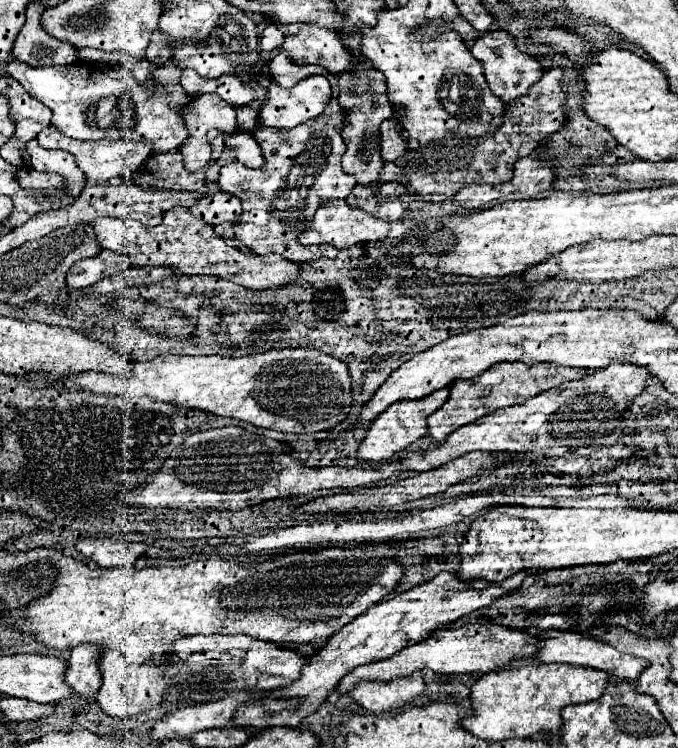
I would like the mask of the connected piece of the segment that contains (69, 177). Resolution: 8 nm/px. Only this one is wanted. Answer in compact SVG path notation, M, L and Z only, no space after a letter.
M30 140L28 144L28 154L30 154L30 164L34 170L42 172L54 172L66 178L66 194L78 196L80 188L84 186L86 178L82 176L80 168L74 164L74 158L68 152L62 150L46 150L38 146L38 140Z

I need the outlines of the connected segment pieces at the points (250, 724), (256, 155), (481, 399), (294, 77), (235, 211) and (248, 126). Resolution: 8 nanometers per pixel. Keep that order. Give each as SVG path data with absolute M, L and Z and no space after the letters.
M440 572L430 582L414 586L406 592L400 592L400 594L372 606L366 614L354 618L338 634L334 634L328 640L328 644L310 658L310 664L306 664L302 668L302 674L294 684L272 692L274 698L300 698L302 704L296 710L284 710L280 714L266 714L262 710L260 702L242 704L234 716L236 726L248 728L252 732L258 732L258 730L264 730L270 726L296 728L302 718L316 712L318 706L326 700L326 696L336 690L338 680L346 672L354 670L356 666L362 666L362 664L394 656L402 648L416 644L420 640L426 640L434 630L444 628L446 624L452 624L452 622L460 620L462 616L468 616L474 610L490 606L496 598L502 598L502 596L518 590L522 586L522 582L526 580L526 576L528 576L528 572L518 572L504 582L486 582L486 580L464 582L458 578L456 572Z
M234 132L232 136L226 138L226 146L234 148L238 154L238 162L250 166L250 168L260 168L264 164L258 142L252 138L252 134L246 132Z
M502 362L496 364L494 368L482 372L482 376L474 376L474 380L454 380L450 386L450 398L446 400L446 404L442 408L438 408L430 418L428 418L428 434L436 440L442 442L446 440L456 428L470 424L486 414L492 414L498 408L508 408L520 402L526 402L528 398L556 388L564 382L570 380L582 380L586 378L586 370L584 368L564 368L564 366L556 366L556 364L534 364L528 366L524 362Z
M278 52L278 54L272 58L268 70L270 70L270 76L274 78L274 82L276 82L278 86L282 86L282 88L291 88L310 75L327 75L328 73L318 65L290 64L290 60L286 60L286 56L282 56L282 52Z
M217 192L200 198L196 206L190 208L190 212L200 220L216 226L220 222L234 222L242 214L242 206L238 198L226 196L226 192Z
M238 106L236 112L238 112L238 128L240 128L240 130L246 130L246 132L252 132L252 130L256 128L258 112L254 112L254 110L248 108L248 106Z

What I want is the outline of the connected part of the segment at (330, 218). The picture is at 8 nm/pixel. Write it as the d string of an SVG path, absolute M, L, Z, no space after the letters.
M332 200L326 206L320 206L316 210L312 226L298 236L298 242L304 246L308 246L308 244L332 244L336 248L348 248L348 246L360 244L360 242L374 242L374 240L382 240L382 238L402 238L402 236L408 236L416 228L418 228L416 220L386 222L386 220L378 220L378 218L366 214L364 210L348 206L344 200Z

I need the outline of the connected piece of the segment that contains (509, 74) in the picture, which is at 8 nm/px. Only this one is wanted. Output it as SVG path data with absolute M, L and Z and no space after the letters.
M496 30L496 32L488 32L482 38L476 40L476 44L472 46L472 56L482 62L484 68L484 76L488 80L488 86L494 94L498 94L504 102L516 100L520 96L524 96L528 92L528 88L540 80L542 76L542 66L538 60L530 58L528 54L522 54L516 44L514 38L504 32L504 30Z

